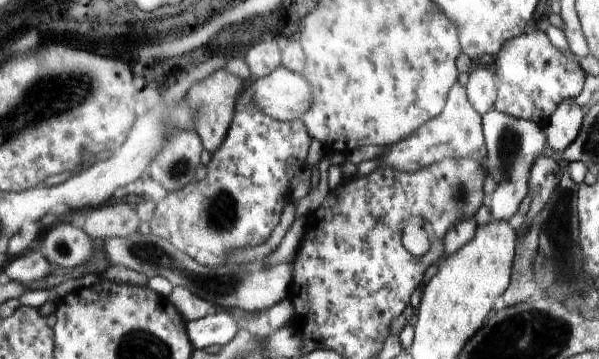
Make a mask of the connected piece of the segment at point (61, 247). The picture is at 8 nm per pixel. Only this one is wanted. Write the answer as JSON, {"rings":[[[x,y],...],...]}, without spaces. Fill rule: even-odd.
{"rings":[[[59,222],[51,228],[43,242],[43,252],[53,265],[74,269],[93,258],[95,240],[84,228],[75,228],[67,222]]]}

